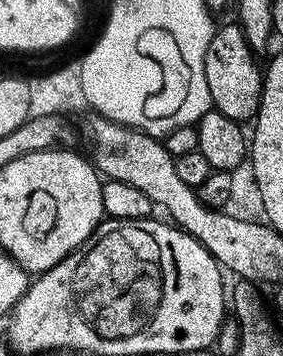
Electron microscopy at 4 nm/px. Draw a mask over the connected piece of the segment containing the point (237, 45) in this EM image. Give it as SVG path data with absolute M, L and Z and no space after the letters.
M220 25L209 40L209 48L205 52L205 80L209 84L211 105L229 116L234 122L243 124L254 119L259 113L259 97L263 95L263 74L261 66L255 63L256 51L247 42L243 27Z

